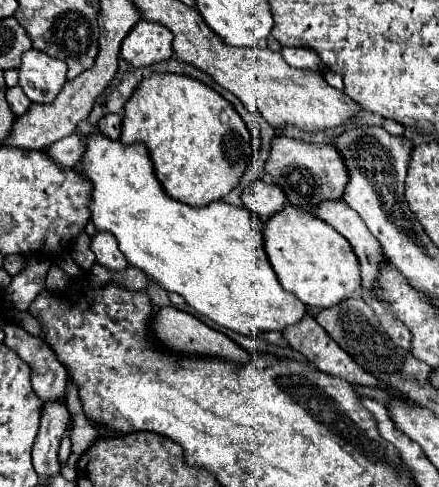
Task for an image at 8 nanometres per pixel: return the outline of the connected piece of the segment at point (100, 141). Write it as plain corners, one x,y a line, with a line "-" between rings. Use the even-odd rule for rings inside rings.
99,133
87,137
87,155
83,155
83,167
77,171
93,183
91,219
99,231
115,235
121,253
133,267
139,267
151,275
167,291
175,291
217,325
243,335
261,335
265,331
283,331
295,325
307,313
307,305
295,299
281,287
277,275
263,249
263,225
253,221
245,207
233,207
223,201
209,203
207,207
187,207
171,199
159,185
147,149
141,143
123,145
111,141

